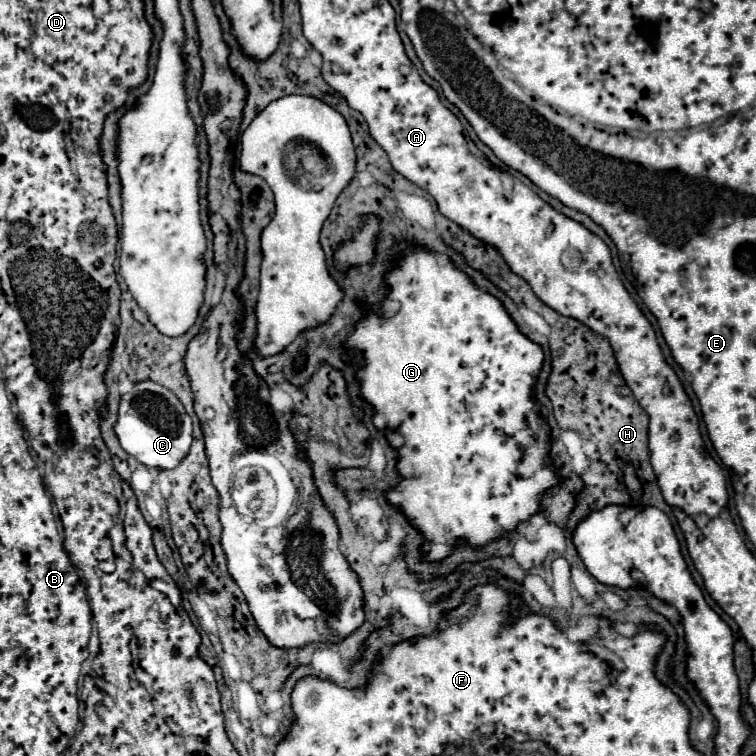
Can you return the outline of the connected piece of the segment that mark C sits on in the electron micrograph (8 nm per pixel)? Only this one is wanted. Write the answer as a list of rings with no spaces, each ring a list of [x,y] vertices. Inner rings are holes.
[[[152,380],[134,382],[132,392],[120,398],[114,432],[130,456],[152,468],[176,468],[192,444],[192,420],[182,402],[168,388]]]

